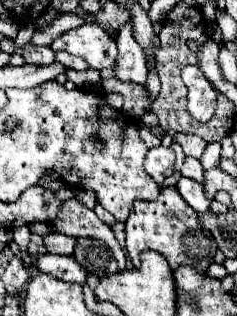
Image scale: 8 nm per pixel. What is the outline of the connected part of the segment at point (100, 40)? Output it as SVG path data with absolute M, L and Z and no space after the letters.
M83 24L61 34L51 42L51 50L65 50L73 56L81 56L95 70L111 68L117 58L115 40L109 34L105 34L105 30L99 24Z

